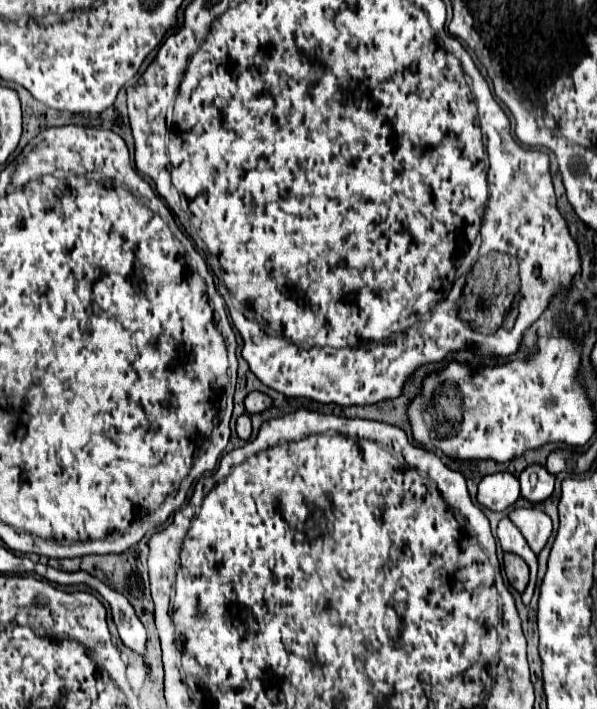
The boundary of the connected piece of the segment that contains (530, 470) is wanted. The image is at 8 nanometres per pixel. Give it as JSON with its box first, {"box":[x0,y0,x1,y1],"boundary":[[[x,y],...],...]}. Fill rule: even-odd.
{"box":[521,465,553,503],"boundary":[[[529,465],[521,477],[521,497],[531,503],[545,501],[553,489],[551,489],[551,473],[541,465]]]}

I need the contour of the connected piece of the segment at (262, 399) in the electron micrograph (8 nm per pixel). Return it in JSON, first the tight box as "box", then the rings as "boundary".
{"box":[245,391,273,415],"boundary":[[[253,391],[253,393],[249,393],[247,399],[245,399],[245,409],[247,409],[249,415],[253,415],[253,413],[261,413],[261,411],[269,409],[271,403],[273,403],[273,401],[271,401],[269,395],[259,393],[259,391]]]}

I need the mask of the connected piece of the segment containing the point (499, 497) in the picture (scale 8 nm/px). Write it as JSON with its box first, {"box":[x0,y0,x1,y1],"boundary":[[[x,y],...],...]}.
{"box":[477,473,519,511],"boundary":[[[493,473],[479,483],[477,501],[491,511],[505,511],[519,499],[519,481],[511,473]]]}

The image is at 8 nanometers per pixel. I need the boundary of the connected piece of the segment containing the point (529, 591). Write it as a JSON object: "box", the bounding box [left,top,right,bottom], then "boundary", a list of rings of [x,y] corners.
{"box":[497,517,537,605],"boundary":[[[503,517],[499,521],[497,541],[499,541],[499,545],[501,545],[501,549],[505,553],[515,553],[515,555],[523,557],[525,563],[529,565],[529,569],[531,569],[531,581],[529,581],[529,585],[527,585],[527,589],[523,593],[523,603],[529,605],[529,601],[533,597],[533,589],[535,589],[535,579],[537,579],[537,555],[529,549],[527,541],[521,537],[519,529],[511,523],[509,517]]]}

